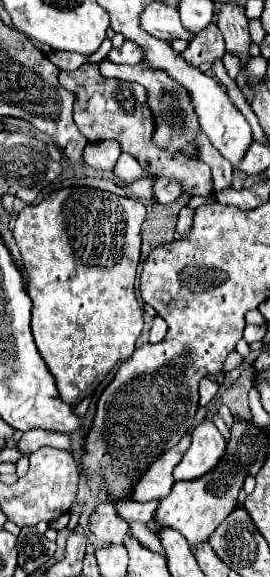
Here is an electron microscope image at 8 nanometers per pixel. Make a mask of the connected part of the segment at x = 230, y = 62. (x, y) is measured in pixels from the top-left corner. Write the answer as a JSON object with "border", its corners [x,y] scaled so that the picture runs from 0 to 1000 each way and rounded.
{"border":[[[837,90],[837,94],[822,101],[822,107],[841,120],[844,130],[870,139],[881,127],[889,125],[889,104],[881,99],[848,94]]]}

